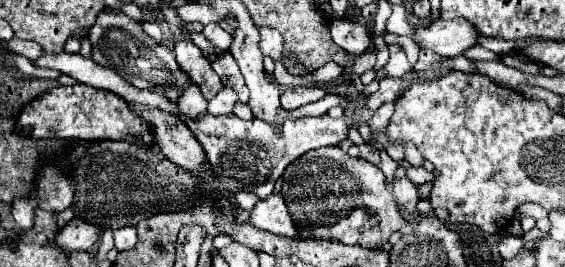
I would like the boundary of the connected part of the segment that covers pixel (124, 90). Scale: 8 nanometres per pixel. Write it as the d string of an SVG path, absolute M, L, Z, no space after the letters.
M69 52L43 54L41 58L35 58L35 60L33 60L33 66L57 70L57 72L61 72L61 74L67 74L67 76L75 78L79 84L87 84L87 86L93 86L93 88L99 88L99 90L109 90L109 92L125 98L129 104L139 104L139 106L145 106L147 110L159 108L161 112L167 112L167 114L173 114L175 118L181 118L181 114L177 112L177 104L175 104L175 102L169 102L169 98L161 98L161 94L153 94L153 90L137 90L133 84L121 80L117 72L113 72L113 70L109 70L109 68L103 68L103 66L97 66L97 62L93 62L91 58L83 58L81 54L69 54Z

